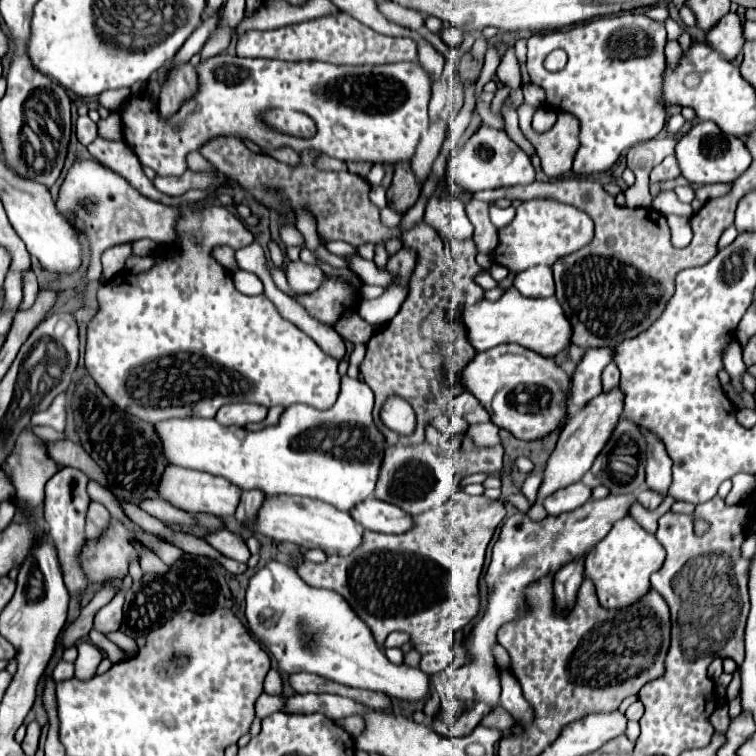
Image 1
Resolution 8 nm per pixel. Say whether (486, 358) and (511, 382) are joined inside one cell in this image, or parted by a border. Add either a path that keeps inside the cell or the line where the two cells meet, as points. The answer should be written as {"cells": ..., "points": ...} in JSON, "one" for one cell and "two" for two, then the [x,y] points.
{"cells":"one","points":[[489,376]]}

